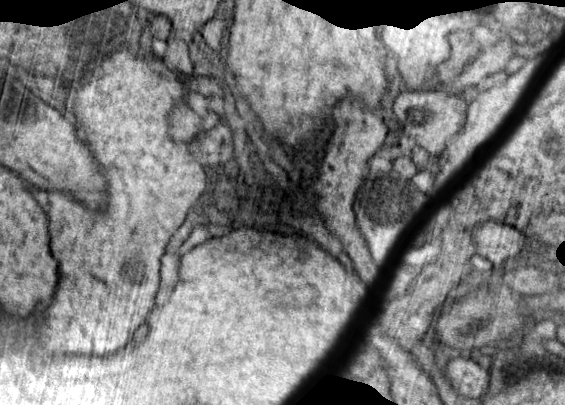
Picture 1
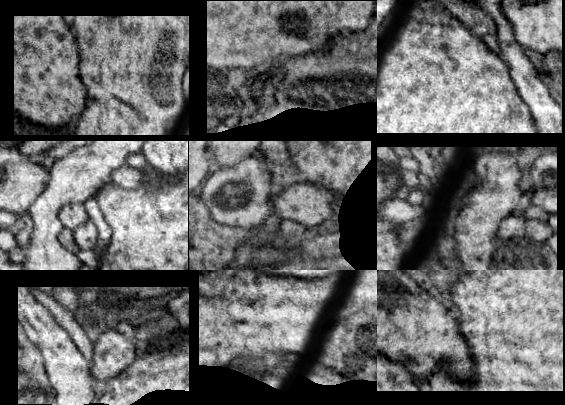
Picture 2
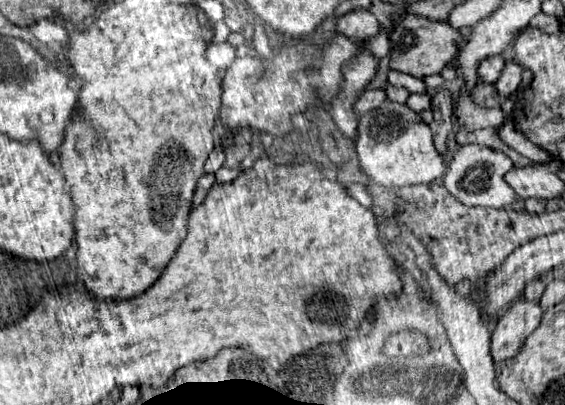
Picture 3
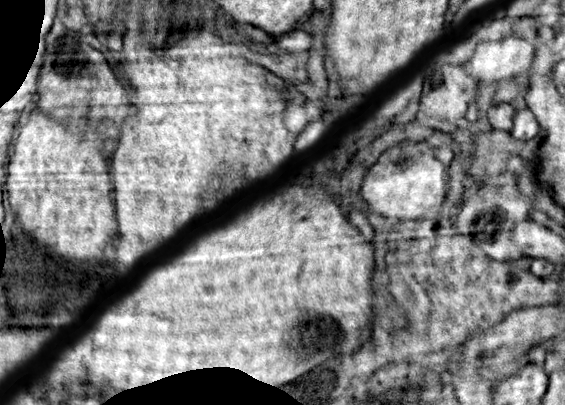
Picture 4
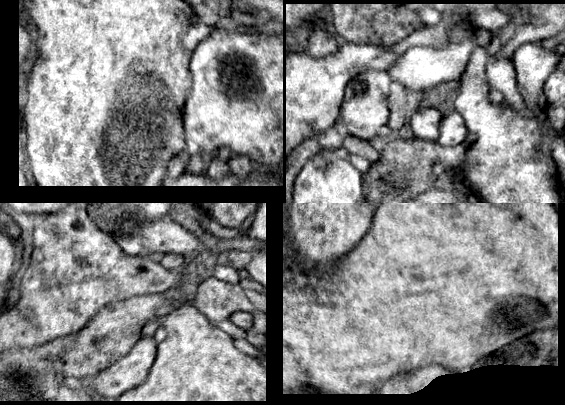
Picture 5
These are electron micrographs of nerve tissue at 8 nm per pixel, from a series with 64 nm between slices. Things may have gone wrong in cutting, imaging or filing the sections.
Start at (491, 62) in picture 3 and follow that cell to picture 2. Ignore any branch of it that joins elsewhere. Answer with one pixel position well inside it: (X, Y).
(74, 215)

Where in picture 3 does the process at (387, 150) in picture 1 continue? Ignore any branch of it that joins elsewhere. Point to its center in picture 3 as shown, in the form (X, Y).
(374, 99)

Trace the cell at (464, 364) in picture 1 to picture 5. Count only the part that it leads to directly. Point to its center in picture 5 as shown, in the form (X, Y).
(132, 370)

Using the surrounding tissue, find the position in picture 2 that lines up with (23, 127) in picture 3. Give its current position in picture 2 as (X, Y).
(393, 344)

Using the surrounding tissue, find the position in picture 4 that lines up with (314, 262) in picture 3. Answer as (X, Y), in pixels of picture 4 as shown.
(309, 285)

